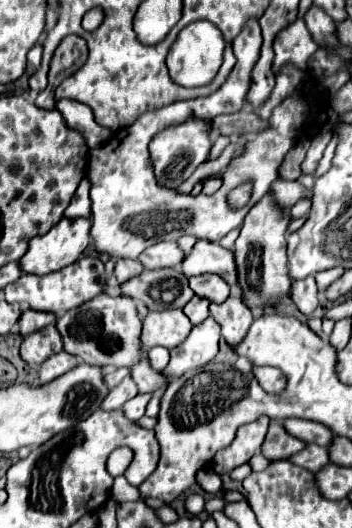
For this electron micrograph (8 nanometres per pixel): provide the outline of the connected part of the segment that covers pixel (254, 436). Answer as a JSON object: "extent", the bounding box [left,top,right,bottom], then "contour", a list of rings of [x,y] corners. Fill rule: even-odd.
{"extent":[213,415,269,475],"contour":[[[263,415],[257,421],[239,427],[235,441],[213,457],[213,471],[221,475],[247,463],[259,451],[267,435],[267,425],[269,425],[269,417]]]}

